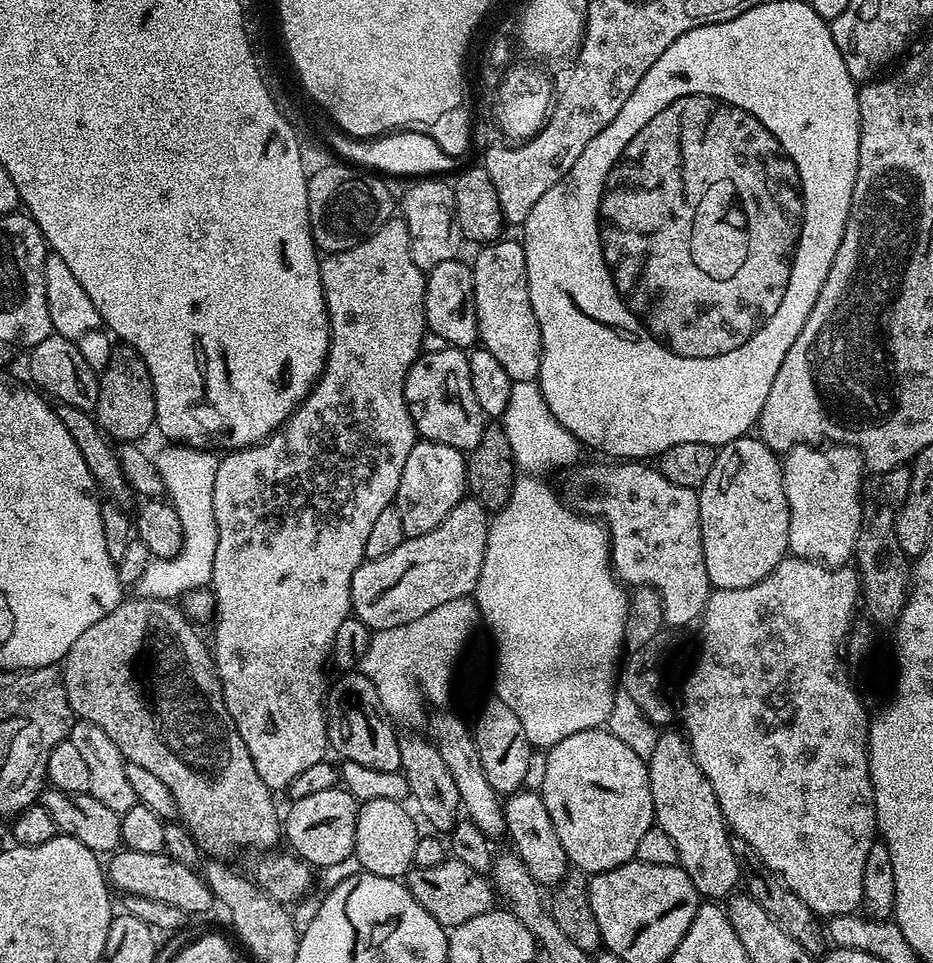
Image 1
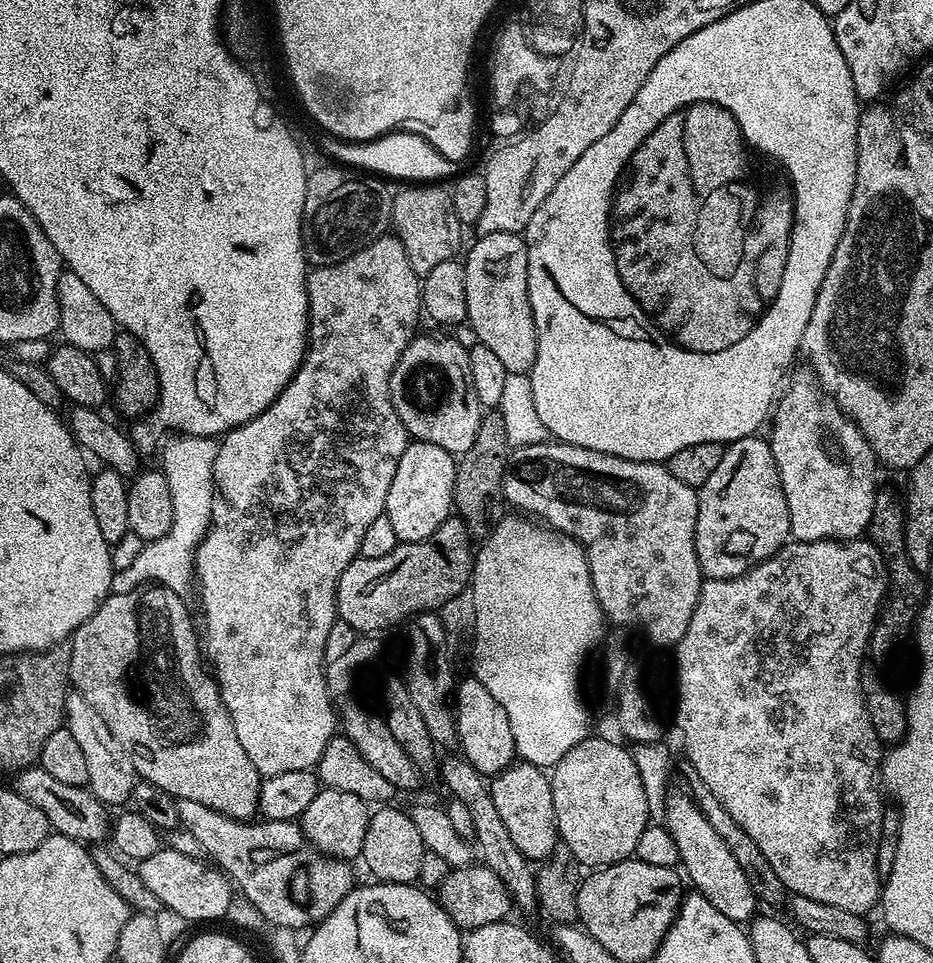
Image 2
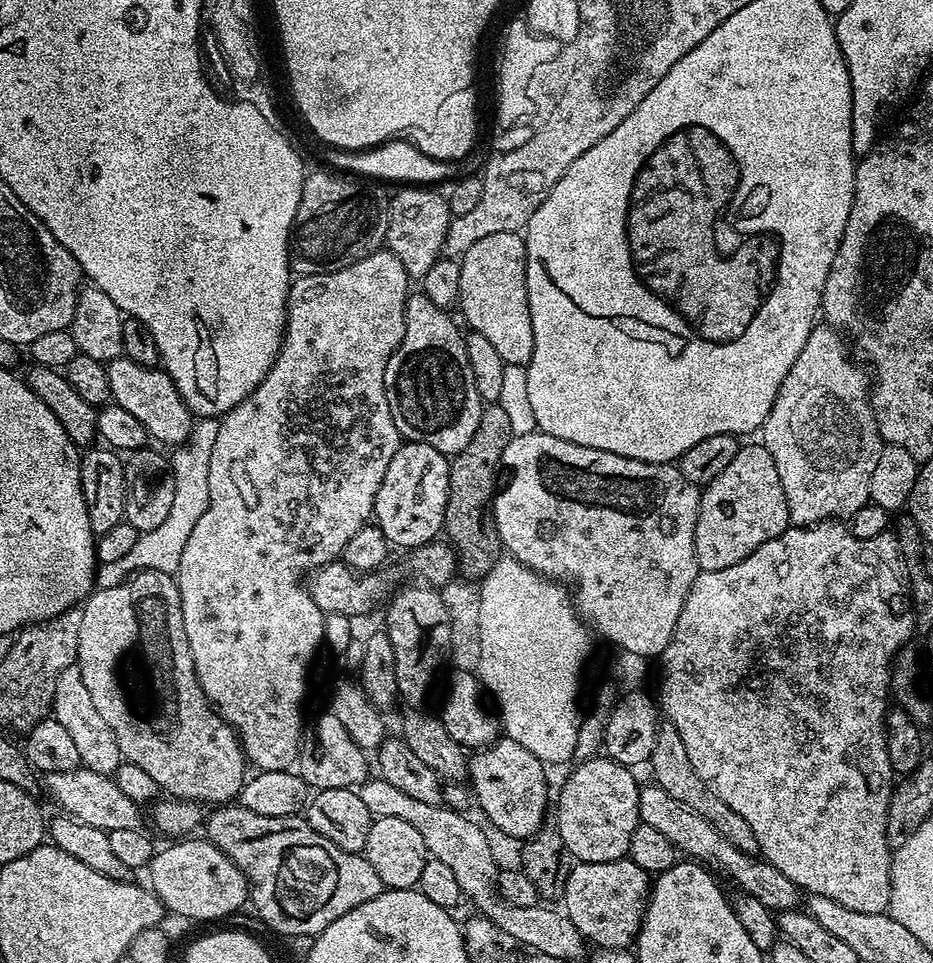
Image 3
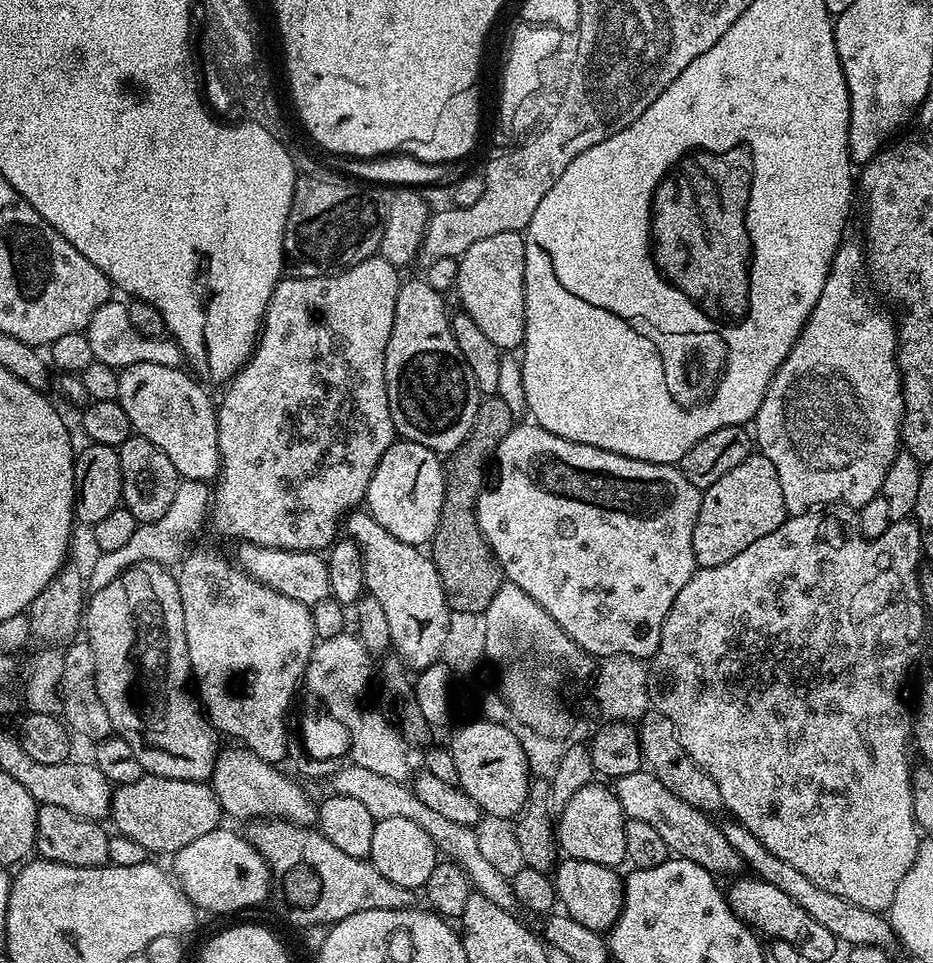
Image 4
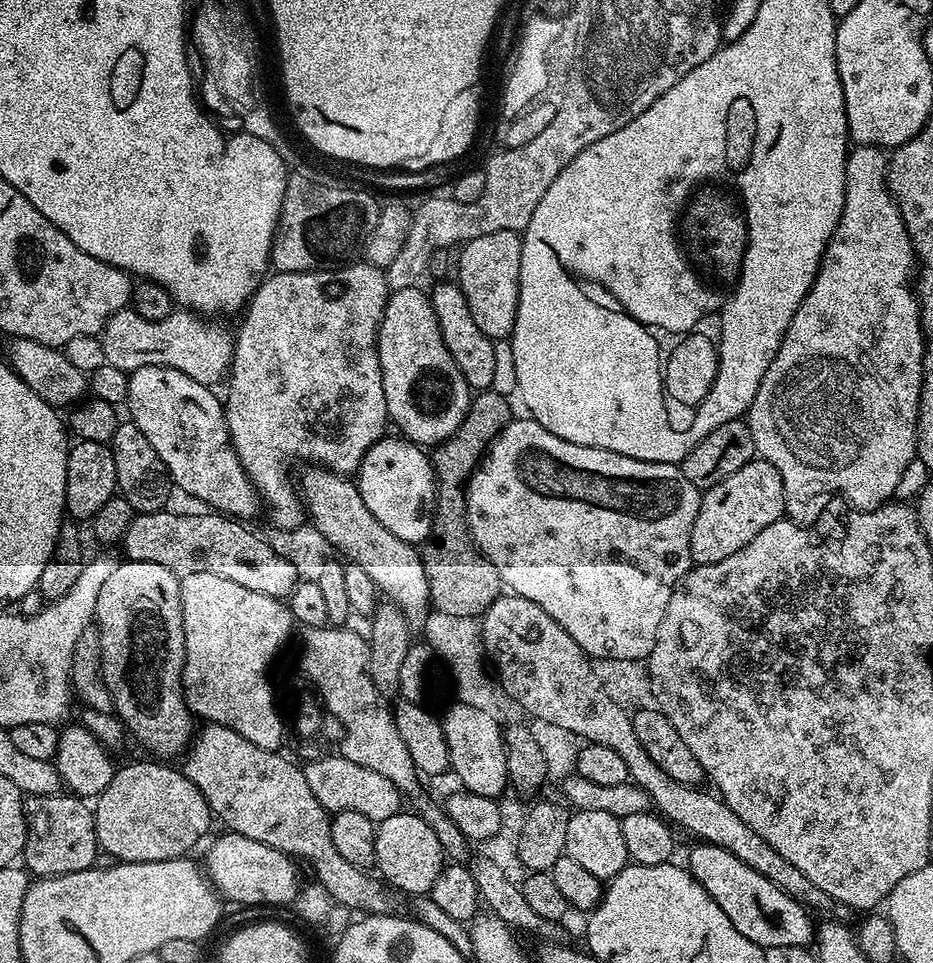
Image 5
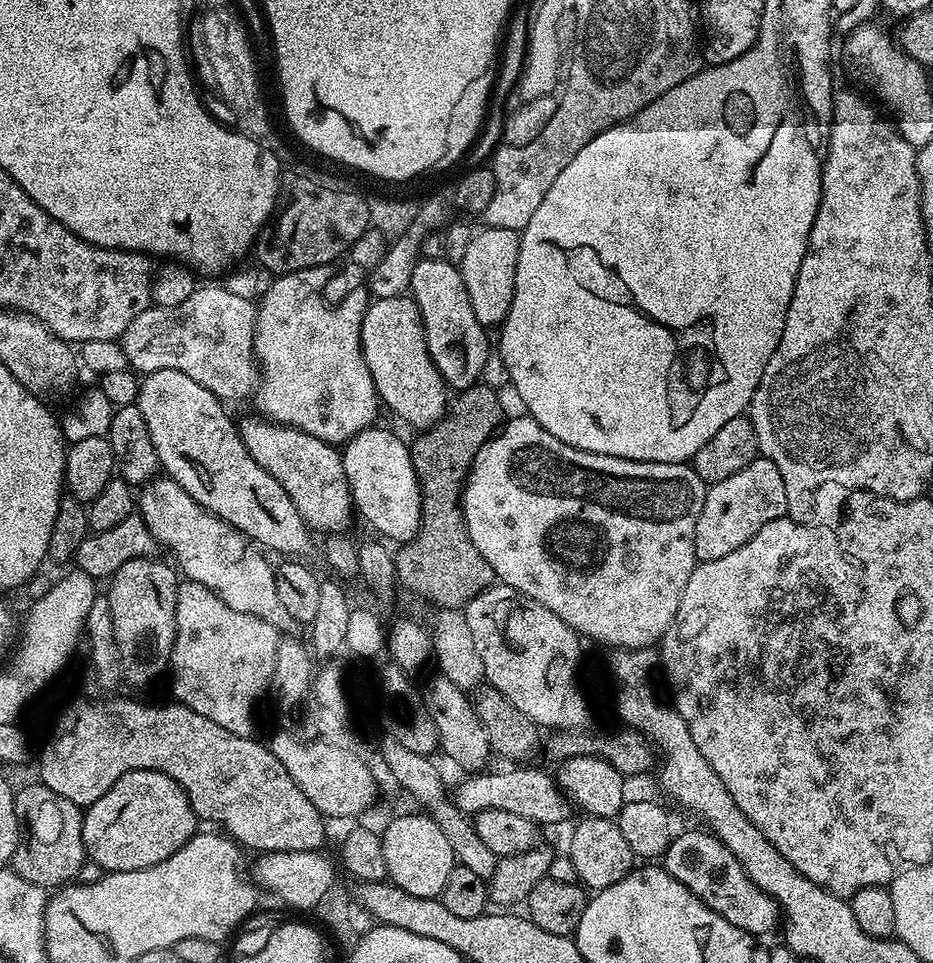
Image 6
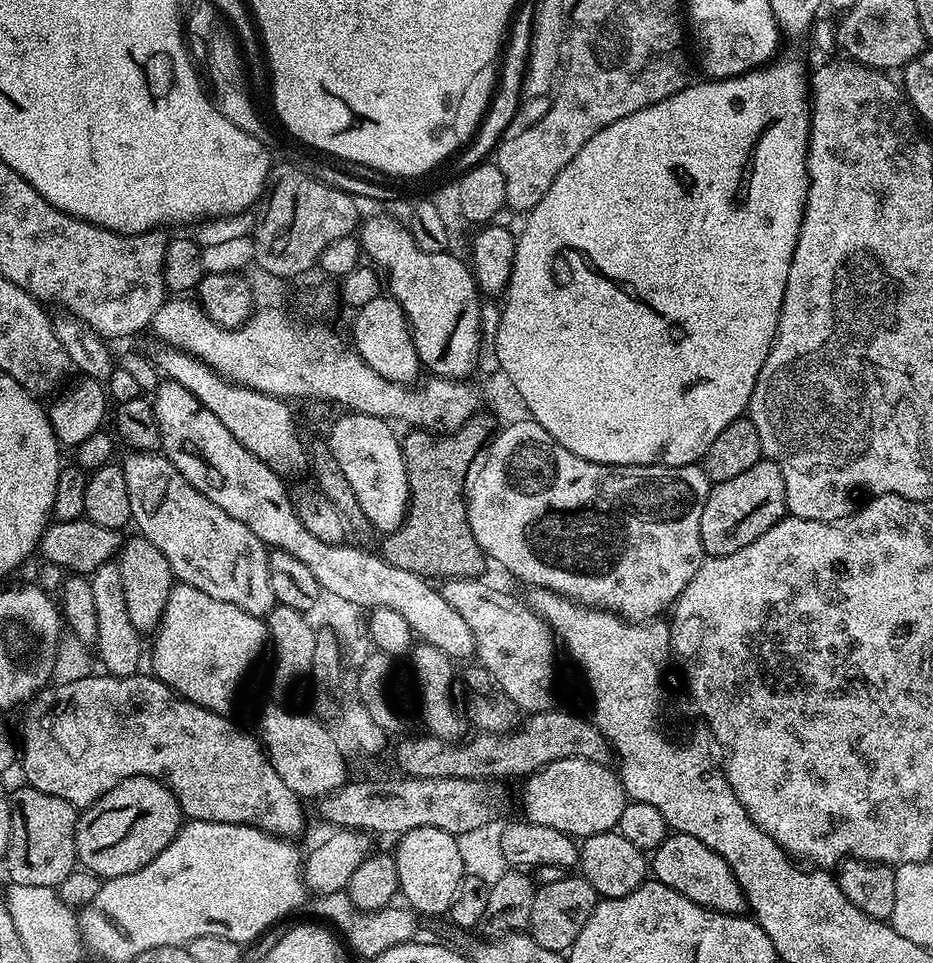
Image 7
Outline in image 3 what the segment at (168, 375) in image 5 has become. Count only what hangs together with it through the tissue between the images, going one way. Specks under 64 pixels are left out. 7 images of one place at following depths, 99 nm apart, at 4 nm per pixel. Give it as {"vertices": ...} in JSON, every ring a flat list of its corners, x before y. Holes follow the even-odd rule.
{"vertices":[[125,355,107,361,106,367,112,400,127,412,134,414,134,417,145,426,149,437,153,441,157,440,157,445,175,446,188,439,192,432,194,417,182,394,178,394,178,386,174,386,174,382,167,374,156,368,138,366,138,362,129,360]]}

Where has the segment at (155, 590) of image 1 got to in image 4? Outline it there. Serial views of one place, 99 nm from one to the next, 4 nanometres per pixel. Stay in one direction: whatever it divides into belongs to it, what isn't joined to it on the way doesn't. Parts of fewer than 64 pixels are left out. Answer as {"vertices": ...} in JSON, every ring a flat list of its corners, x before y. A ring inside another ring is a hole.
{"vertices":[[181,479,178,490,174,494,174,503,170,506,170,510,166,510,166,514,162,514,162,518,158,518,158,522,140,524,130,537,130,542,123,544,119,550,101,552,95,557,97,560,93,562,92,569,87,569,86,572,89,589,92,592,97,592,102,590,102,586,110,586,110,582,114,582,114,578,118,578,132,564,154,562,165,566,172,566,172,563,175,565,185,551,184,539,199,530,200,523,203,520,205,523,209,512,209,485,202,480]]}

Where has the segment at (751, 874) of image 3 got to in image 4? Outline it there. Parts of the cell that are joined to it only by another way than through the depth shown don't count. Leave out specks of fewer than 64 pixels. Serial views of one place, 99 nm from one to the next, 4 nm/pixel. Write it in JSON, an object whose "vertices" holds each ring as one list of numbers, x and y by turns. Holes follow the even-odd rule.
{"vertices":[[641,770,615,777,614,791,625,817,648,823,665,840,669,853,682,860,698,862,698,866,720,878,742,868,738,850,726,842,723,827,719,823,715,824,712,821,715,819,709,813,700,812,694,806,682,802,682,798,670,794,670,790,666,790,666,786,662,786,662,782,658,782,652,772]]}

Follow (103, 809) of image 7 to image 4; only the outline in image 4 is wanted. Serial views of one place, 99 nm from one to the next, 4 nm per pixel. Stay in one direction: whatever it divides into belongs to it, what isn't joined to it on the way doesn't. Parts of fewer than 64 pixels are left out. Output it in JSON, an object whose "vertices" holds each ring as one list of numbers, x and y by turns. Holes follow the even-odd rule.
{"vertices":[[147,773,134,782,119,785,113,791,110,820,113,820,117,828,115,831,119,835,138,843,149,853,160,852,172,856,182,847,188,846,190,842,219,827,223,816,211,785,198,780,162,778]]}

